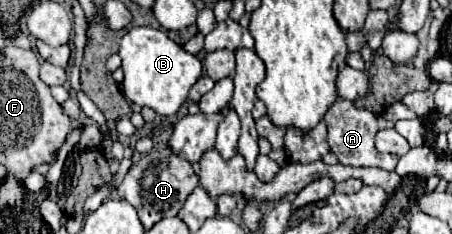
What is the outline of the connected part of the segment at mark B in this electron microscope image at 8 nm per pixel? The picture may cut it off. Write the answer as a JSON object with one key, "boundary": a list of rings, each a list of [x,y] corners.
{"boundary":[[[131,27],[119,45],[119,55],[123,59],[125,81],[121,85],[123,95],[141,107],[151,107],[161,117],[171,117],[179,111],[191,85],[201,77],[203,65],[201,61],[187,53],[181,45],[169,39],[161,29],[153,27]]]}

